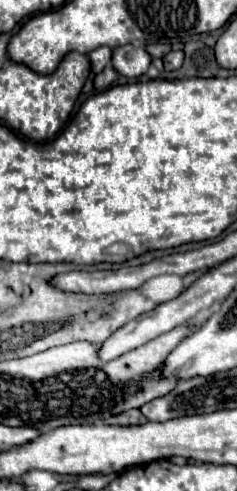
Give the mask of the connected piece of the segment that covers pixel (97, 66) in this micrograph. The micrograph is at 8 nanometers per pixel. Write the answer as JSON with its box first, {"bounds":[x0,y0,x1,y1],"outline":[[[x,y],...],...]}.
{"bounds":[88,46,112,74],"outline":[[[102,46],[102,48],[96,48],[94,52],[90,52],[88,58],[90,58],[90,64],[92,64],[92,72],[98,74],[98,72],[102,72],[104,66],[110,62],[112,50],[110,50],[108,46]]]}

